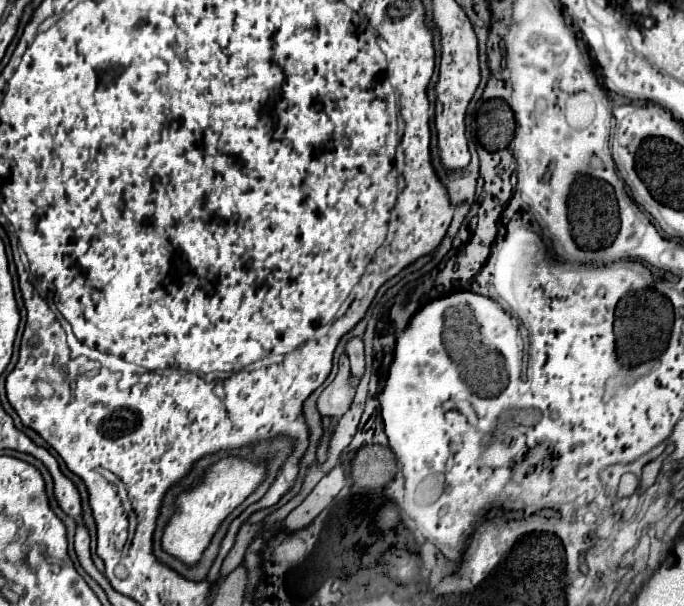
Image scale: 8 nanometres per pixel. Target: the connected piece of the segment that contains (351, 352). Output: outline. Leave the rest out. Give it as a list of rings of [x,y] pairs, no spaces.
[[[351,337],[347,341],[345,353],[349,355],[351,373],[356,377],[363,375],[363,367],[365,367],[365,359],[363,359],[363,341],[361,337]]]

